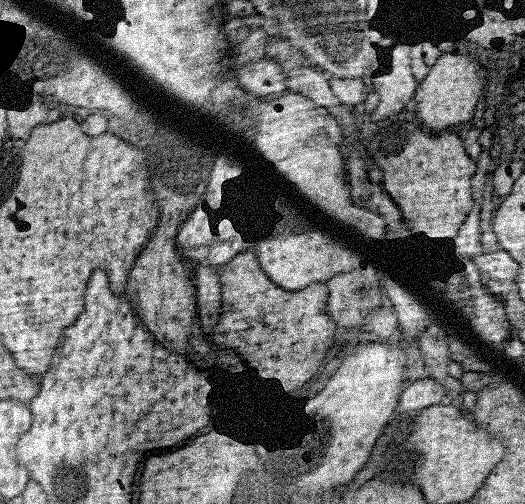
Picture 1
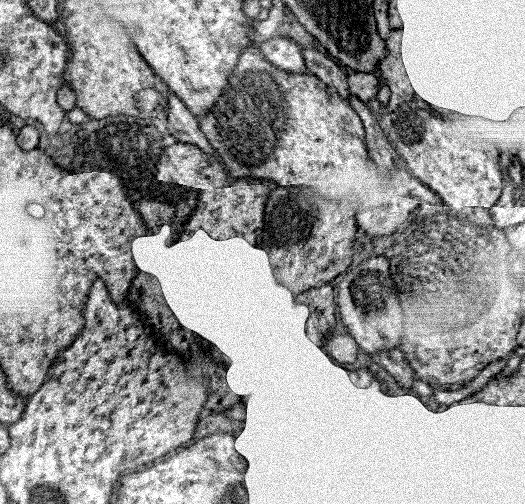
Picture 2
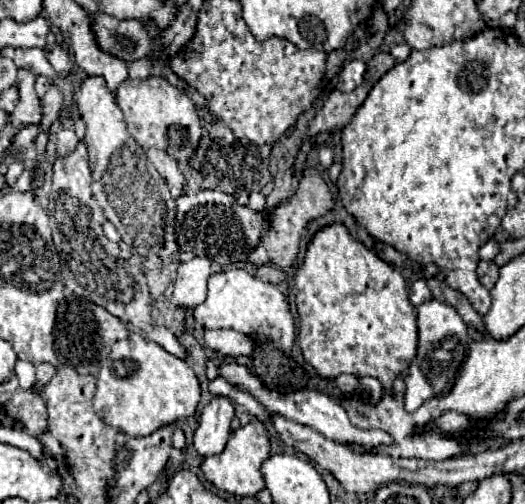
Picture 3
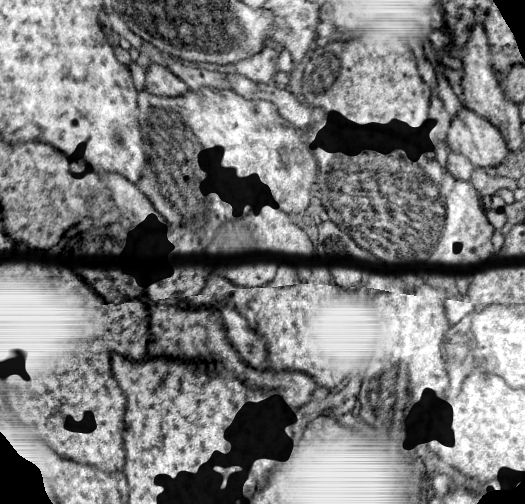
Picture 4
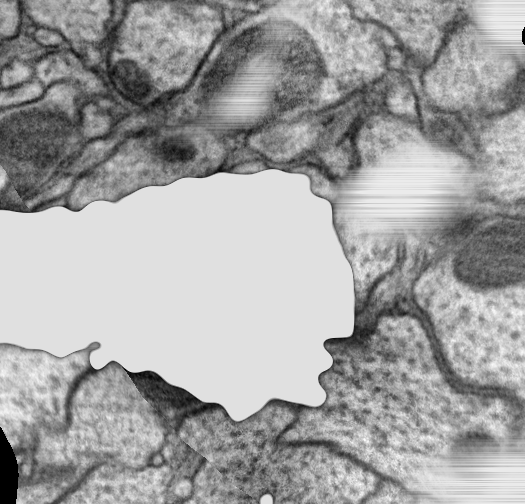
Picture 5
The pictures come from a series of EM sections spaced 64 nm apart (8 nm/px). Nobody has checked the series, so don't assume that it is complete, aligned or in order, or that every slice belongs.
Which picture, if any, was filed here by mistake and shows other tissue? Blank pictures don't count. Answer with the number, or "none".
3

